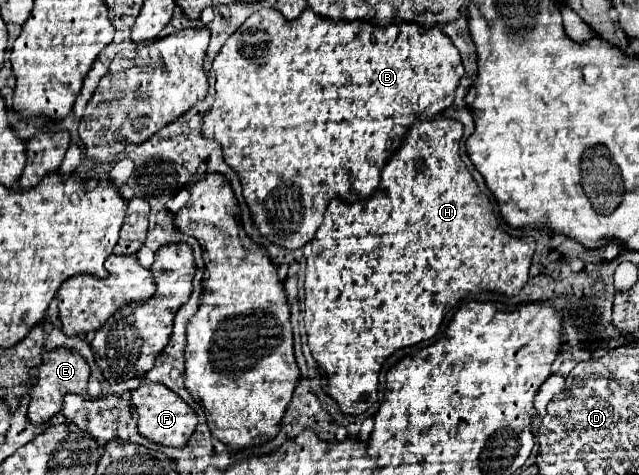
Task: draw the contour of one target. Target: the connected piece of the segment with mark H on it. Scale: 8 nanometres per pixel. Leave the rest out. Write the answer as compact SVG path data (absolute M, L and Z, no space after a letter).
M438 115L438 117L426 119L426 121L418 119L406 131L406 137L404 137L400 149L396 149L394 155L386 161L378 189L370 197L366 197L364 201L354 201L354 203L346 203L346 201L334 197L324 213L324 223L318 227L318 231L312 239L312 255L308 257L308 269L306 269L304 327L308 333L310 351L312 351L314 359L318 361L320 373L324 377L324 391L340 405L342 413L362 415L372 403L376 403L376 399L378 399L378 373L380 373L384 359L402 347L410 347L414 343L434 337L450 307L458 305L468 295L476 295L480 291L496 291L496 293L504 293L504 295L516 295L528 281L528 269L530 269L530 261L532 261L532 253L534 253L534 239L532 237L512 237L502 229L488 197L478 189L468 167L460 159L460 139L462 139L462 123L458 123L452 117Z

